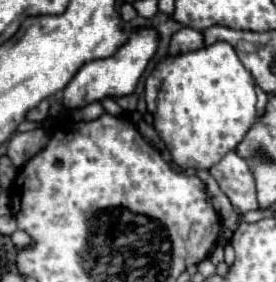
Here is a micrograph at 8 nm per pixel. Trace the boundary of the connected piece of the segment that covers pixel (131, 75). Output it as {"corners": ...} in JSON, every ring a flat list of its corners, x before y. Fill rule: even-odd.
{"corners":[[143,27,139,29,139,33,133,33,129,37,129,41,117,49,117,53,113,57,105,57,105,59,95,59,85,63,77,75,69,81,69,85,63,89,63,99,61,103,67,109,83,109,85,105,93,103,93,101,101,101,105,97,125,97,131,95,137,87,139,77,143,75,147,63,151,61,151,57,155,55,157,49,157,31,151,27]]}

